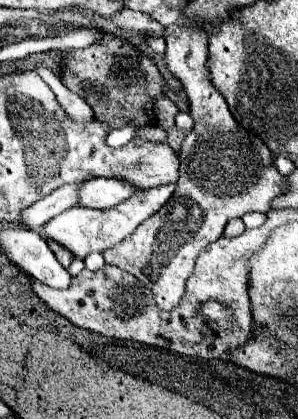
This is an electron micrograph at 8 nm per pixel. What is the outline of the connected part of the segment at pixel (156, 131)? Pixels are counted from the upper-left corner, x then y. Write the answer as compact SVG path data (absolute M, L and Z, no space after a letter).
M154 124L144 126L144 130L140 130L134 140L148 140L148 142L166 142L166 132Z

